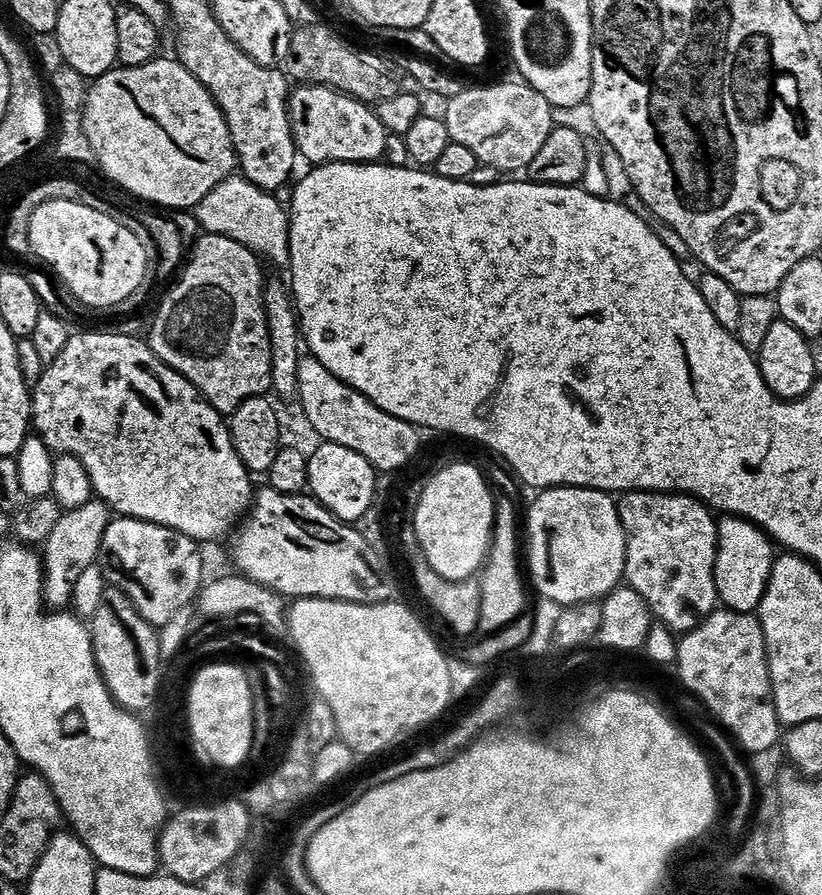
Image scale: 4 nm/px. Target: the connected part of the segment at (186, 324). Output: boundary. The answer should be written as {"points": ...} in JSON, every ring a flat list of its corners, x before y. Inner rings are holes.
{"points":[[204,234,201,237,193,248,191,245,190,259,156,312,150,347,157,358,185,376,221,416,228,418,242,402,272,392,272,351,268,318,264,312,266,275,260,269,261,257,246,246,225,236]]}

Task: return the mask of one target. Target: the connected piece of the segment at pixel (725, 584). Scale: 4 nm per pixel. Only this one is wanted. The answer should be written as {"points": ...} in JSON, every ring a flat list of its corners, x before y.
{"points":[[724,516,719,521,716,537,716,594,719,603,733,612,755,613,766,594,774,563,773,541,763,528,741,516]]}

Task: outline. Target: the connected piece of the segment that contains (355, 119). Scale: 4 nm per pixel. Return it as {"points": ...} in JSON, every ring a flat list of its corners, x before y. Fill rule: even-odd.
{"points":[[305,84,297,87,291,93,290,111,292,113,292,133,296,139,296,151,303,159,305,156,309,160,309,165,374,164,385,159,384,151,388,148,390,133,386,130,386,126,382,126,382,122,369,105,358,102,341,92,336,92,333,88]]}

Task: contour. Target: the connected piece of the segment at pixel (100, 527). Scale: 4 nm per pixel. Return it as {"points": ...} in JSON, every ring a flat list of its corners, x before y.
{"points":[[93,498,86,506,71,508,58,518,50,538,42,546,44,565,44,602,49,609,64,610,72,603,74,585,80,575,100,559,100,547,106,530,112,524,114,513,103,500]]}

